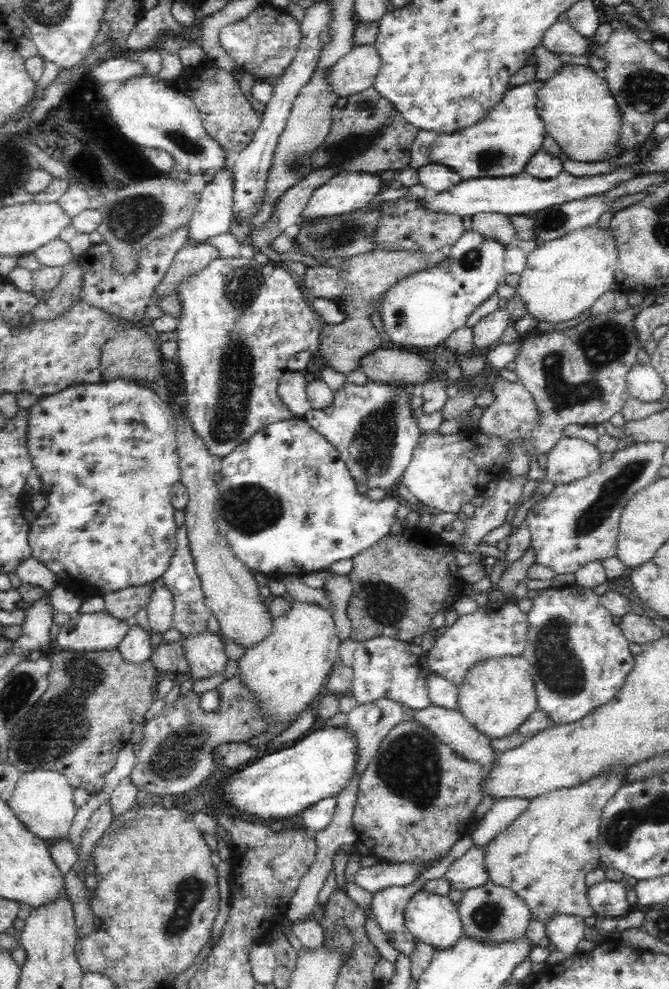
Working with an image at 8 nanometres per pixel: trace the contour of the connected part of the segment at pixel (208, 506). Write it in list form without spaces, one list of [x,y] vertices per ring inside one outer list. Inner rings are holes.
[[[178,402],[170,406],[174,410],[176,418],[176,432],[178,432],[178,452],[180,452],[180,482],[188,488],[190,502],[186,506],[186,524],[188,540],[192,558],[196,562],[196,572],[202,582],[206,606],[212,610],[212,616],[220,624],[220,636],[228,642],[234,642],[236,646],[244,648],[246,652],[254,646],[258,646],[272,630],[274,630],[274,618],[270,616],[270,606],[264,606],[266,598],[260,598],[258,584],[252,576],[252,570],[246,568],[230,550],[226,538],[220,534],[218,518],[216,518],[216,500],[218,500],[218,484],[214,482],[214,474],[218,474],[218,460],[212,458],[208,452],[208,446],[200,436],[196,436],[196,428],[192,428],[192,422],[188,422],[188,414]]]

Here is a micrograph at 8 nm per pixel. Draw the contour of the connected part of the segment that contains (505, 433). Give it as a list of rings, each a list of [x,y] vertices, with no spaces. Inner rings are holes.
[[[494,374],[494,378],[490,378],[490,390],[496,396],[494,404],[484,408],[484,414],[480,418],[480,430],[486,436],[500,436],[500,438],[508,438],[508,440],[518,440],[518,438],[528,438],[528,434],[532,432],[532,428],[538,426],[538,410],[534,404],[532,394],[526,390],[526,386],[518,380],[518,382],[508,382],[504,378],[500,378],[498,374]]]

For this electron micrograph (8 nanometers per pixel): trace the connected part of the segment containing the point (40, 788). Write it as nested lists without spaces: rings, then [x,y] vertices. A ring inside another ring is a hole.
[[[34,770],[34,772],[20,776],[8,804],[12,812],[16,814],[16,818],[20,818],[28,826],[28,830],[34,832],[38,838],[42,840],[66,838],[72,830],[72,824],[78,812],[72,800],[72,790],[74,788],[64,774],[48,772],[48,770]]]

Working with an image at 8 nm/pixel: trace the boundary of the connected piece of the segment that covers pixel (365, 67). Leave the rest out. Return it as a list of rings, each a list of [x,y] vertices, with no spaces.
[[[364,44],[354,46],[346,58],[340,58],[336,66],[330,68],[328,82],[340,98],[360,94],[374,86],[380,72],[380,54],[376,46]]]

